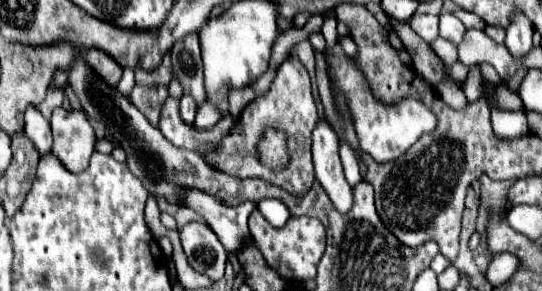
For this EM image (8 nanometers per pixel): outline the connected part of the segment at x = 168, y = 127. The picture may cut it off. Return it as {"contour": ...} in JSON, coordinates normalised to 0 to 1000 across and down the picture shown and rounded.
{"contour":[[[312,333],[301,354],[293,450],[323,505],[349,512],[349,519],[363,519],[367,505],[393,505],[423,457],[423,443],[426,436],[389,436],[382,450],[363,450],[356,430],[338,423],[338,409],[330,402],[330,340]]]}

